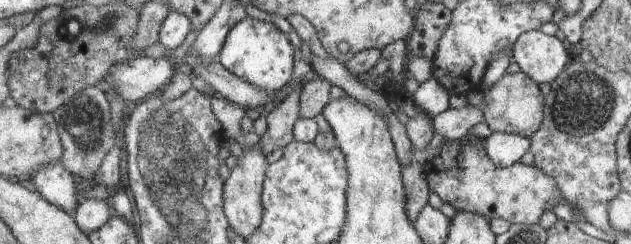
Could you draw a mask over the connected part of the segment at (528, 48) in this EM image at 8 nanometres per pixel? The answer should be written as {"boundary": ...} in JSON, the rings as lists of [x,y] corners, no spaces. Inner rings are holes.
{"boundary":[[[539,29],[527,31],[519,37],[513,60],[539,84],[551,84],[572,62],[565,42]]]}

